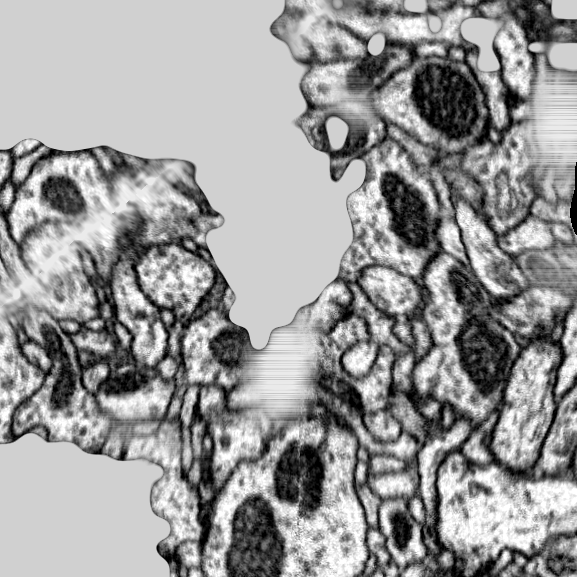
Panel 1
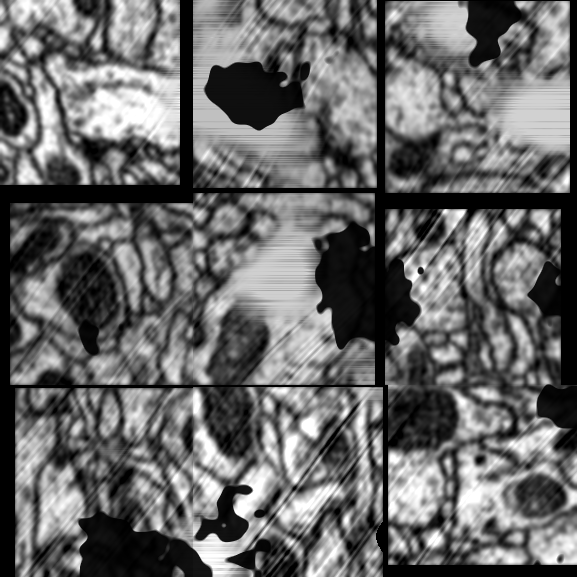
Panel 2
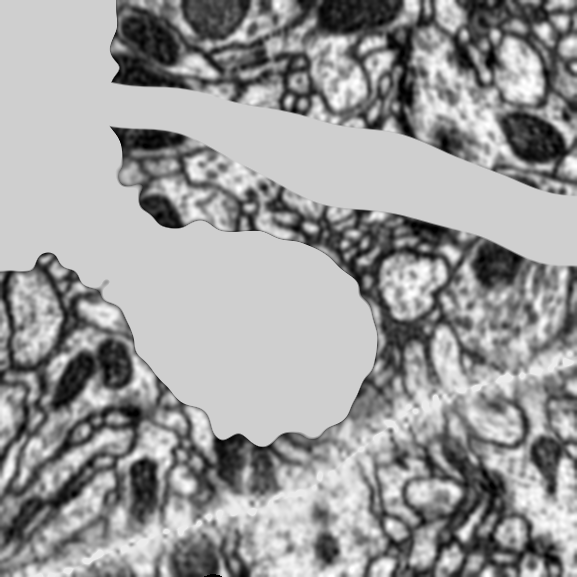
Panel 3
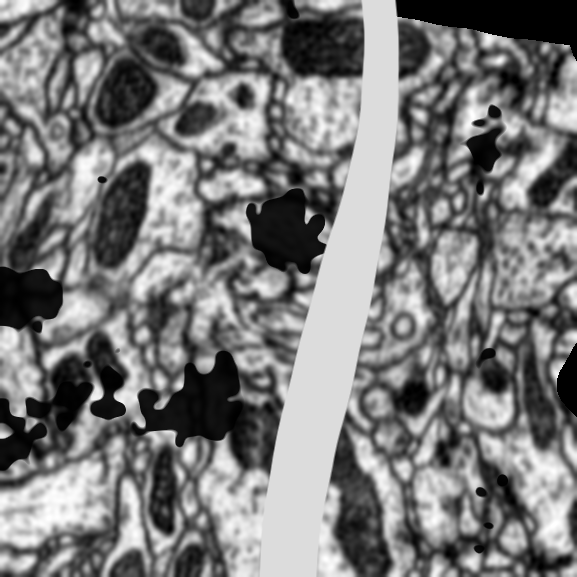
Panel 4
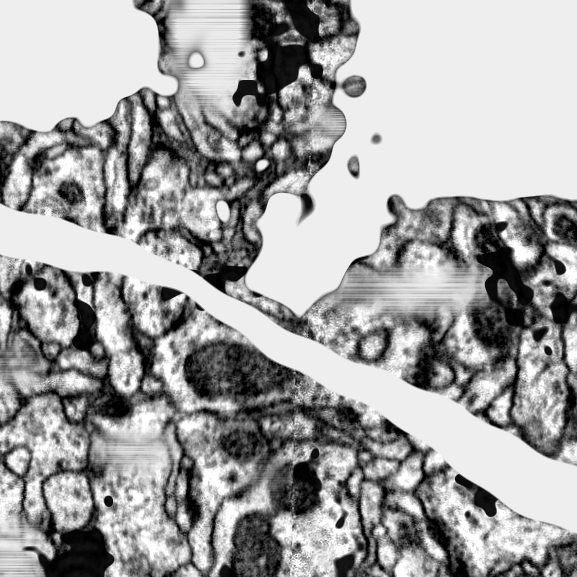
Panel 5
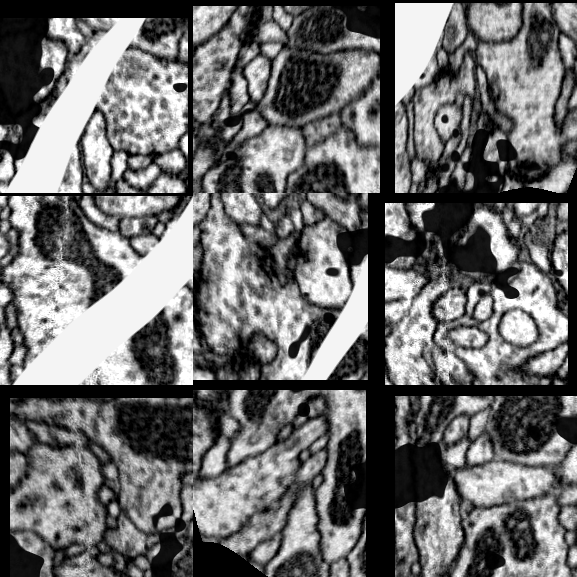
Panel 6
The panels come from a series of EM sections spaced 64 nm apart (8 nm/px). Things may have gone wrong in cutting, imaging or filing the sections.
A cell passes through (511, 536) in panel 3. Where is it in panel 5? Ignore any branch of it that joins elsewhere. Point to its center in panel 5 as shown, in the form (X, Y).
(67, 499)

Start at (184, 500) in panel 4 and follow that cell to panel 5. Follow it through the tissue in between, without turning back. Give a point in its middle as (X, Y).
(386, 552)

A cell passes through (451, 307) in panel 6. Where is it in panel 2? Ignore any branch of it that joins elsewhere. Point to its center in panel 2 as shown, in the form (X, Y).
(475, 93)

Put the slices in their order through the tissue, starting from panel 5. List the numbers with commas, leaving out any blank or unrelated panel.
5, 1, 2, 4, 6, 3

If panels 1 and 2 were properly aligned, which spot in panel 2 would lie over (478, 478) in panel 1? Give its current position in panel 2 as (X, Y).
(94, 76)

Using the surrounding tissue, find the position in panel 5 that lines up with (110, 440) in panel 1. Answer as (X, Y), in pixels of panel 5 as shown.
(94, 461)

